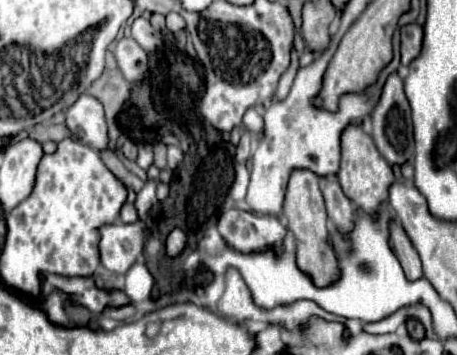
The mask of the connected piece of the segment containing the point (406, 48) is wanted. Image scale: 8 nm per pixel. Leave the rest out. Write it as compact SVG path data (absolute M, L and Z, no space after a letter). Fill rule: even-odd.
M407 24L401 28L401 64L403 66L409 66L409 62L419 56L421 40L423 40L423 28L419 24Z

